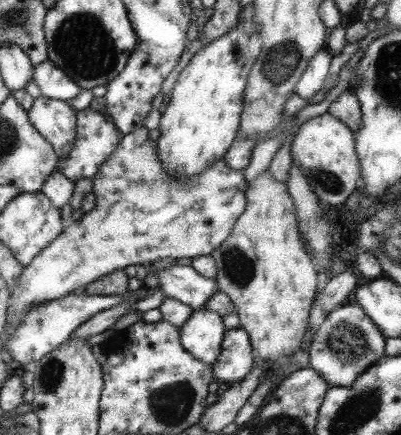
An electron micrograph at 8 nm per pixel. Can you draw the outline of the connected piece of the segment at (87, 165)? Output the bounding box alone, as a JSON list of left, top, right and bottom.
[56,108,121,183]

